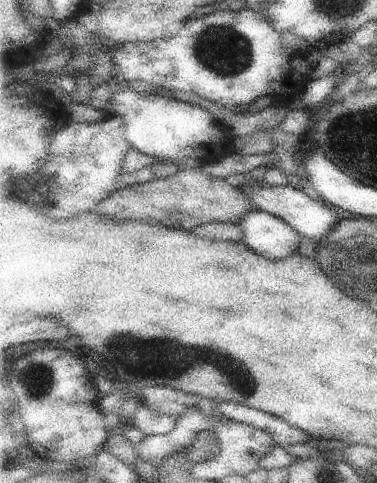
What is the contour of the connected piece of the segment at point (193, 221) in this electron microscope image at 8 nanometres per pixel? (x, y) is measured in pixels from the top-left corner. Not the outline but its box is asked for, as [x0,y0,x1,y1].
[97,167,254,231]

